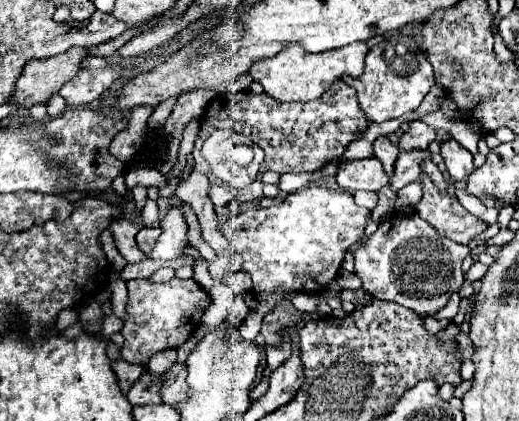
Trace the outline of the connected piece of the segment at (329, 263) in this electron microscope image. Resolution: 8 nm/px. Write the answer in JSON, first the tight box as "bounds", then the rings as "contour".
{"bounds":[225,188,371,344],"contour":[[[303,188],[293,192],[279,206],[247,210],[231,218],[225,226],[225,236],[243,256],[243,270],[251,274],[253,292],[259,300],[265,300],[273,294],[275,288],[287,292],[287,300],[275,306],[261,326],[261,334],[267,344],[281,340],[281,330],[295,328],[301,320],[291,304],[291,298],[301,292],[317,292],[333,282],[341,270],[343,256],[351,244],[355,244],[369,220],[371,212],[353,202],[353,194],[347,190],[331,188]]]}

